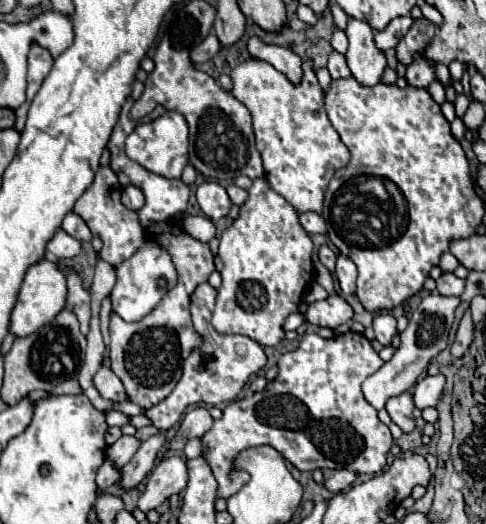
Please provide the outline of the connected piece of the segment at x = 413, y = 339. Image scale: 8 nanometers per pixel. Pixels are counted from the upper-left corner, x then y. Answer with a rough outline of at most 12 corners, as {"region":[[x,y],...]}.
{"region":[[428,293],[394,357],[362,383],[374,409],[448,347],[458,297]]}

